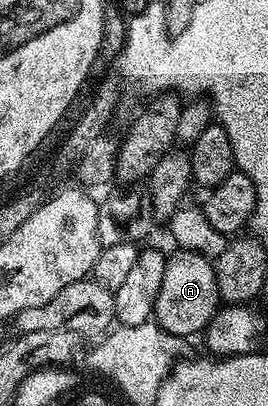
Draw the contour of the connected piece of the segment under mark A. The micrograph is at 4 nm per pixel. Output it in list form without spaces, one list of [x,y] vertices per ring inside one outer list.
[[[176,249],[165,264],[165,277],[161,280],[161,292],[157,292],[154,321],[165,332],[190,339],[191,334],[203,332],[221,306],[217,292],[217,276],[212,259],[197,252]]]

